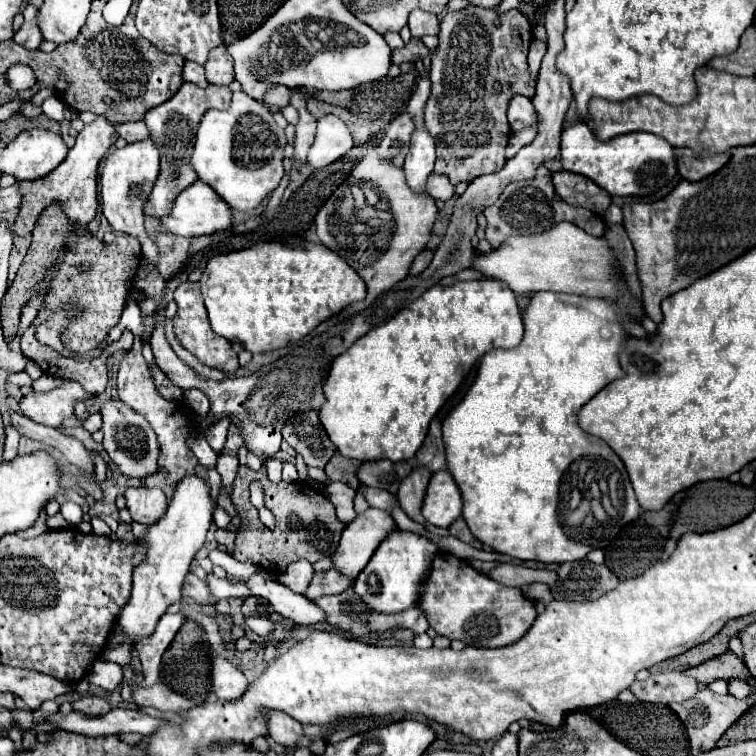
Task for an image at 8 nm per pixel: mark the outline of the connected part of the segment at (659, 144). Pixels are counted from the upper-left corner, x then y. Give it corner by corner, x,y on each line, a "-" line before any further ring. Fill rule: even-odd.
573,124
561,134
563,170
583,174
605,188
611,196
653,196
661,188
679,180
673,146
651,132
629,132
601,142
583,124

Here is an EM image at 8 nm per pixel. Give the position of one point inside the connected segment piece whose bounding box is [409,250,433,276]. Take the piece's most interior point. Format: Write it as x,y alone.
422,261

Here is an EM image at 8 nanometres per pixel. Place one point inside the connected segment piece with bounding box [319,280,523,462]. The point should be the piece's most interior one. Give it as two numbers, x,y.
382,393

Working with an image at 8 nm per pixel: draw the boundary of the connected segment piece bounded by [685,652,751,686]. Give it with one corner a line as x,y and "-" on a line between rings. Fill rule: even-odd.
727,652
723,656
717,656
713,660
707,660
707,664
699,664
695,668
685,670
687,676
695,676
695,680
701,686
709,686
715,680
733,680
733,678
741,678
741,680
749,680
751,674
747,672
747,666
743,664
743,660
739,660
733,652

